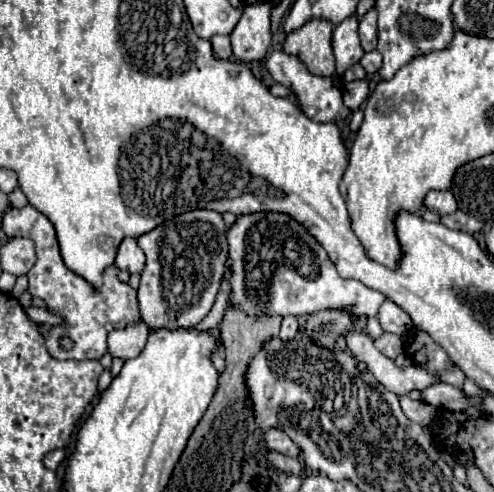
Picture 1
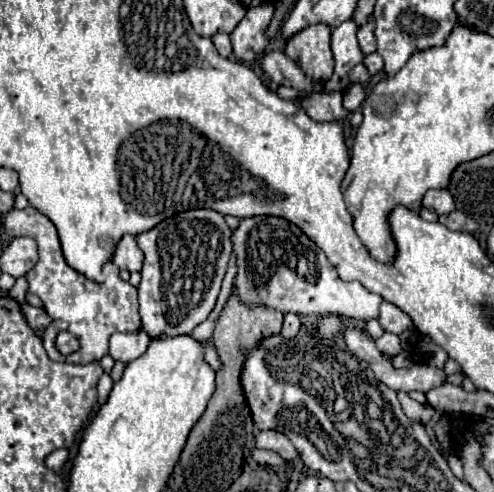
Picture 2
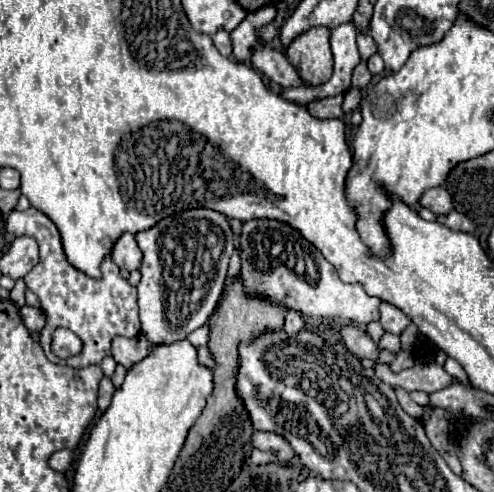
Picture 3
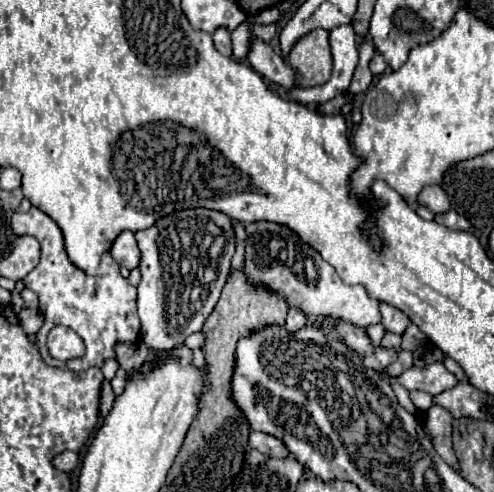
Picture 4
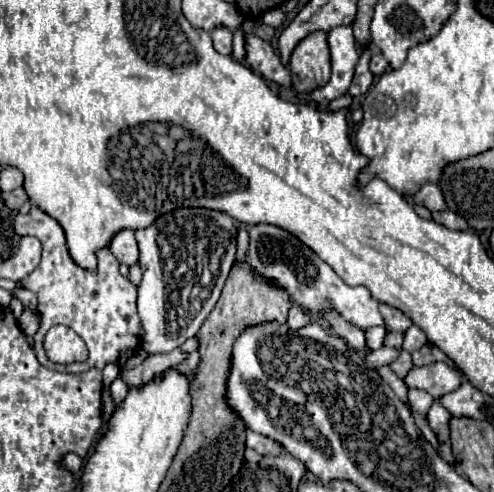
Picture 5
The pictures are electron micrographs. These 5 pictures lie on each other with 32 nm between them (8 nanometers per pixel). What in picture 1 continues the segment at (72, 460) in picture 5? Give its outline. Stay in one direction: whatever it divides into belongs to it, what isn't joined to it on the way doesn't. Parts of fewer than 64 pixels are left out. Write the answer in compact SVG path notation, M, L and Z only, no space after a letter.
M52 450L52 452L48 452L46 456L44 456L44 466L46 468L50 468L50 470L56 470L58 466L60 466L60 462L64 460L64 450Z

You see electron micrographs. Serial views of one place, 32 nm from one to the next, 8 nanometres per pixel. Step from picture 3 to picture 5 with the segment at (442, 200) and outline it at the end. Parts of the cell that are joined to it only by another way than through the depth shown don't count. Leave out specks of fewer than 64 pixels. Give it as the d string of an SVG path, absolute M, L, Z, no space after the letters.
M424 184L418 190L418 194L414 196L414 202L426 206L430 212L440 212L440 210L446 210L448 208L446 206L446 200L444 200L444 194L438 188L438 184Z

